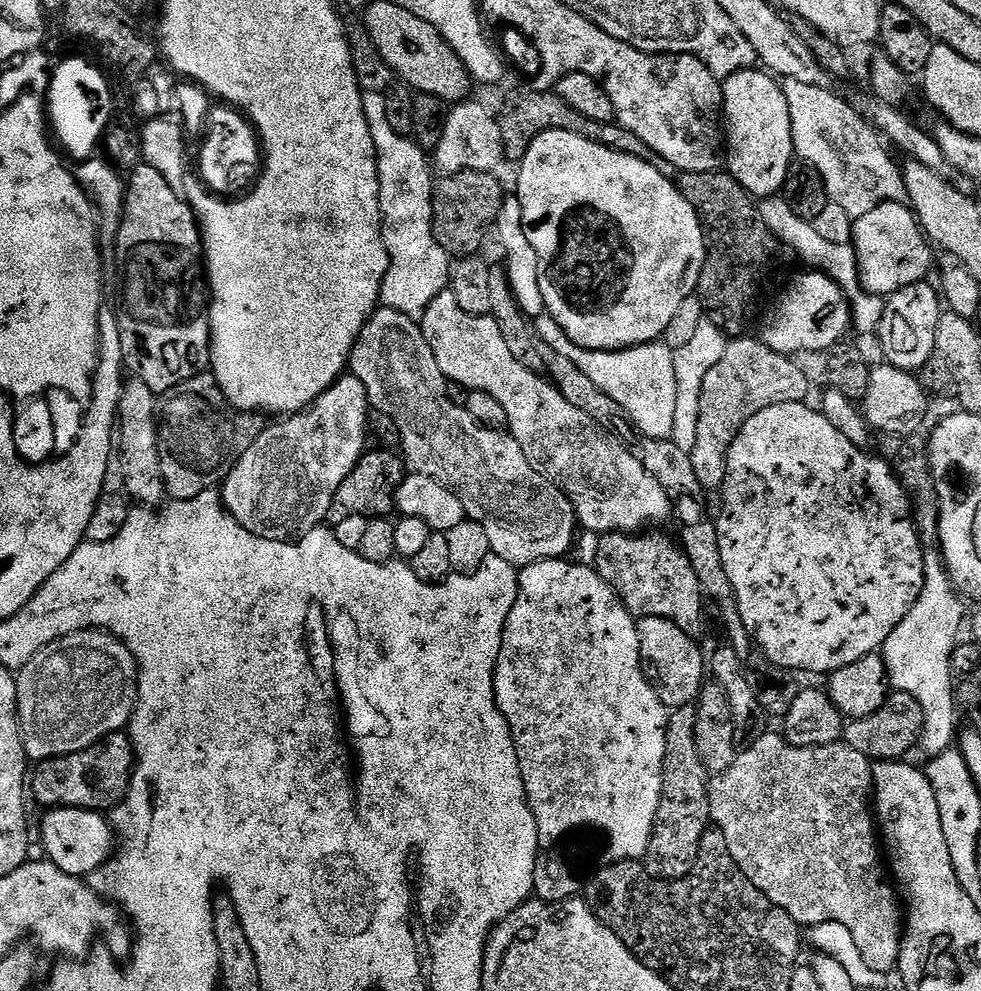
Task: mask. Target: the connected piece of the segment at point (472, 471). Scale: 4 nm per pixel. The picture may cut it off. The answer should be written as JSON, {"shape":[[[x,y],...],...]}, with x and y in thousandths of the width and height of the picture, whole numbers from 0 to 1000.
{"shape":[[[390,309],[384,310],[383,314],[376,319],[374,326],[371,327],[369,337],[363,343],[363,349],[359,354],[357,364],[357,375],[367,382],[369,390],[373,390],[373,398],[375,399],[375,407],[388,420],[397,420],[404,427],[408,435],[410,445],[410,459],[418,469],[421,477],[429,480],[437,480],[446,486],[451,486],[460,496],[465,496],[467,503],[473,509],[473,520],[478,526],[489,528],[495,535],[495,539],[499,545],[502,552],[501,560],[512,563],[516,567],[520,567],[527,575],[540,571],[549,565],[565,565],[575,563],[580,560],[579,556],[583,553],[583,548],[587,545],[587,537],[589,538],[589,526],[587,516],[581,507],[581,503],[575,497],[570,490],[562,488],[552,478],[548,478],[544,474],[544,470],[540,470],[540,466],[536,462],[536,458],[532,454],[532,450],[518,436],[505,436],[495,430],[491,430],[487,426],[483,426],[483,422],[479,422],[476,412],[468,412],[459,406],[456,397],[456,387],[458,383],[451,377],[451,373],[446,370],[446,364],[442,362],[442,353],[438,353],[438,345],[434,345],[432,334],[428,331],[427,326],[421,320],[410,317],[401,311]]]}

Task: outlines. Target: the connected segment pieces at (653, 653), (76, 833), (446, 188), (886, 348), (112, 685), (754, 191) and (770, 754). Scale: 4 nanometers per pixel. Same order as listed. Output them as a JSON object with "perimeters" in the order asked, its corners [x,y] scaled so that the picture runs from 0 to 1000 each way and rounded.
{"perimeters":[[[[651,623],[648,635],[656,681],[664,686],[665,695],[678,714],[684,716],[708,710],[720,689],[720,658],[718,662],[717,656],[709,651],[713,649],[679,624]]],[[[51,815],[44,822],[45,828],[41,831],[44,863],[59,874],[59,878],[89,886],[114,867],[120,844],[109,822],[92,815]]],[[[472,174],[462,178],[450,177],[443,183],[440,191],[440,234],[458,259],[484,258],[490,253],[489,249],[492,248],[497,233],[503,233],[516,201],[508,179],[501,174]]],[[[939,285],[904,300],[895,338],[902,364],[920,375],[933,376],[954,355],[954,331],[960,318],[960,299],[951,288],[950,291],[946,285]]],[[[101,636],[76,638],[47,652],[16,682],[18,696],[18,725],[24,759],[30,768],[40,769],[75,761],[96,753],[104,745],[129,736],[139,715],[139,705],[143,703],[143,687],[137,660],[133,660],[123,646]]],[[[762,69],[759,73],[748,75],[737,82],[738,87],[738,119],[740,130],[740,170],[756,189],[768,200],[787,200],[798,191],[803,174],[807,171],[811,148],[807,138],[805,123],[805,107],[801,103],[801,95],[793,84],[792,78],[779,71]]],[[[780,741],[769,753],[751,758],[748,773],[725,784],[722,804],[726,831],[740,842],[740,854],[744,854],[744,862],[756,882],[789,914],[801,918],[811,932],[854,930],[866,938],[887,979],[912,982],[917,972],[919,912],[899,867],[899,852],[891,826],[890,768],[859,749],[814,755],[798,742],[787,742]]]]}

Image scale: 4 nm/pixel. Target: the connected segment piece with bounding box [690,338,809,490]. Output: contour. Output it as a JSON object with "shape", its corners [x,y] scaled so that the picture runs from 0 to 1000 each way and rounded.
{"shape":[[[743,342],[740,357],[716,385],[716,414],[712,414],[712,442],[703,458],[707,466],[707,478],[720,494],[737,493],[742,477],[742,459],[748,442],[781,410],[819,408],[824,400],[824,379],[810,366],[808,360],[785,353],[778,342]]]}

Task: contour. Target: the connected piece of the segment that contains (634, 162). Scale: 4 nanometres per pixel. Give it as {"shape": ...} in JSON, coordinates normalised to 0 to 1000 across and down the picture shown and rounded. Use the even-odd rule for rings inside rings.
{"shape":[[[558,133],[548,139],[544,139],[544,143],[540,147],[540,151],[536,151],[534,160],[529,162],[530,179],[526,182],[526,194],[524,200],[532,208],[532,220],[534,221],[534,231],[536,232],[536,240],[540,240],[540,248],[544,248],[544,256],[548,256],[548,289],[552,289],[552,301],[555,302],[555,310],[558,318],[565,321],[565,325],[569,325],[569,329],[573,329],[573,333],[577,333],[577,337],[586,347],[594,351],[600,351],[607,355],[633,355],[635,351],[649,351],[651,347],[664,347],[672,344],[677,338],[679,329],[683,329],[687,316],[691,314],[691,309],[695,309],[695,305],[700,299],[706,298],[710,294],[714,286],[714,277],[716,276],[716,268],[718,267],[718,229],[714,227],[712,216],[707,212],[707,208],[703,208],[703,204],[699,204],[699,200],[695,200],[695,196],[689,190],[686,183],[678,180],[667,166],[662,165],[659,161],[651,161],[645,157],[639,157],[633,153],[622,151],[613,145],[601,143],[597,139],[593,139],[589,135],[581,135],[580,133]]]}

